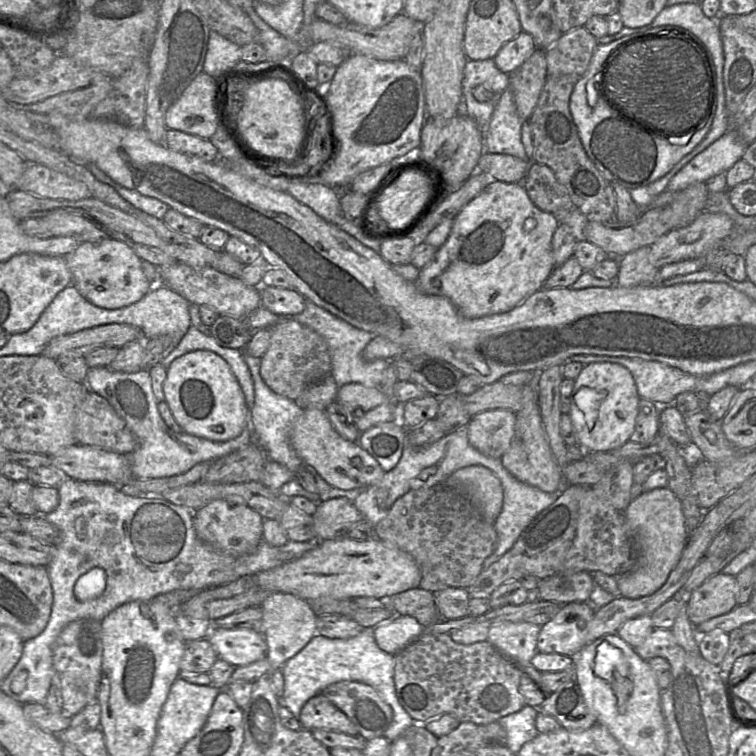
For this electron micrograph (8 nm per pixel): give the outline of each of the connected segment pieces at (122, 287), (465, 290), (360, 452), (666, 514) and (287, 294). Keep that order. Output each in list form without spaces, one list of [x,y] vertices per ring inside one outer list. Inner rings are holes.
[[[104,238],[97,242],[80,242],[64,257],[72,274],[72,284],[96,306],[122,308],[139,301],[152,289],[152,282],[143,271],[142,259],[120,240]]]
[[[491,180],[491,183],[489,183],[489,185],[482,192],[480,192],[477,197],[470,201],[455,217],[451,233],[447,241],[437,250],[432,261],[420,269],[419,277],[416,281],[417,287],[424,294],[448,298],[457,311],[463,317],[468,319],[476,319],[508,312],[521,304],[529,296],[543,288],[547,278],[555,269],[552,254],[552,238],[559,224],[560,223],[554,214],[542,211],[533,203],[523,184],[505,183],[502,181]]]
[[[306,408],[293,425],[291,444],[304,464],[312,467],[328,484],[340,490],[368,488],[378,483],[385,475],[377,460],[358,444],[342,437],[332,426],[325,410]]]
[[[669,488],[643,492],[631,501],[624,514],[634,543],[635,564],[616,582],[620,597],[637,599],[655,593],[665,584],[678,565],[689,536],[681,503]]]
[[[262,286],[260,289],[260,305],[270,312],[294,317],[306,307],[306,299],[294,288]]]

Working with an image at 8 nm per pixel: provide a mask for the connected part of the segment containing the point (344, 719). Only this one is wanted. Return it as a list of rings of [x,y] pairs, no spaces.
[[[323,694],[309,699],[301,709],[299,722],[303,729],[324,729],[357,736],[355,724]]]

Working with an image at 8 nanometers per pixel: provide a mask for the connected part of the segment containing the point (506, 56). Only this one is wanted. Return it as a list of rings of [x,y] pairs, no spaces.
[[[521,31],[498,51],[493,60],[500,71],[511,75],[536,48],[533,37],[529,33]]]

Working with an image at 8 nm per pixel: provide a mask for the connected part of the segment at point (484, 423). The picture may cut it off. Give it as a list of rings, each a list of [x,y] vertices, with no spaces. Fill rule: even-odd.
[[[492,409],[473,416],[467,425],[469,443],[482,454],[501,458],[514,436],[516,415],[507,409]]]

